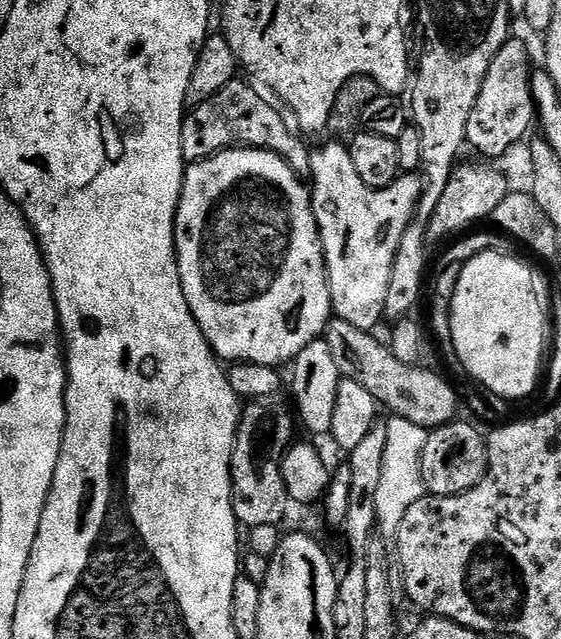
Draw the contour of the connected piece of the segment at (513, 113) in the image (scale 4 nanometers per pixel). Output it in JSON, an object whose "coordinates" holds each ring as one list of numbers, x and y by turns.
{"coordinates":[[517,37,507,39,500,53,496,53,492,65,488,65,488,77,484,77,484,85,480,89,480,97,476,97,472,117,468,117,466,142,482,154,479,156,498,161,494,159,508,154,529,133,530,126,535,126,531,74,529,45]]}

